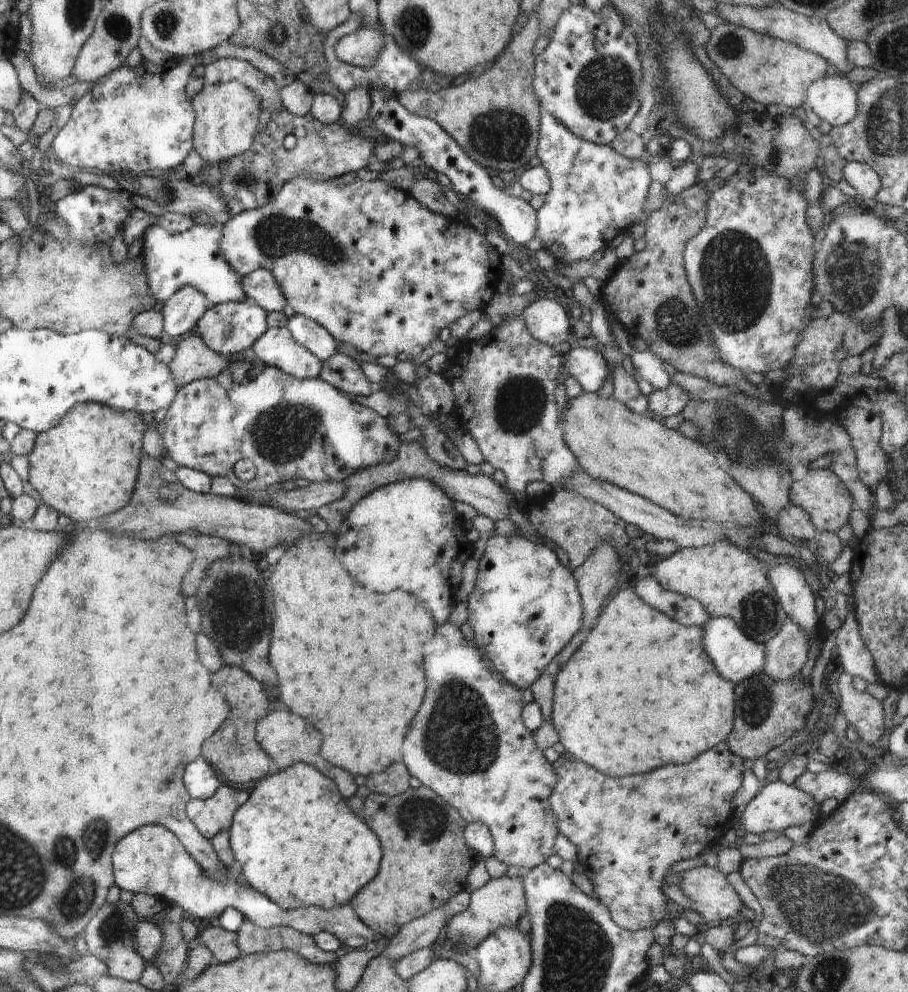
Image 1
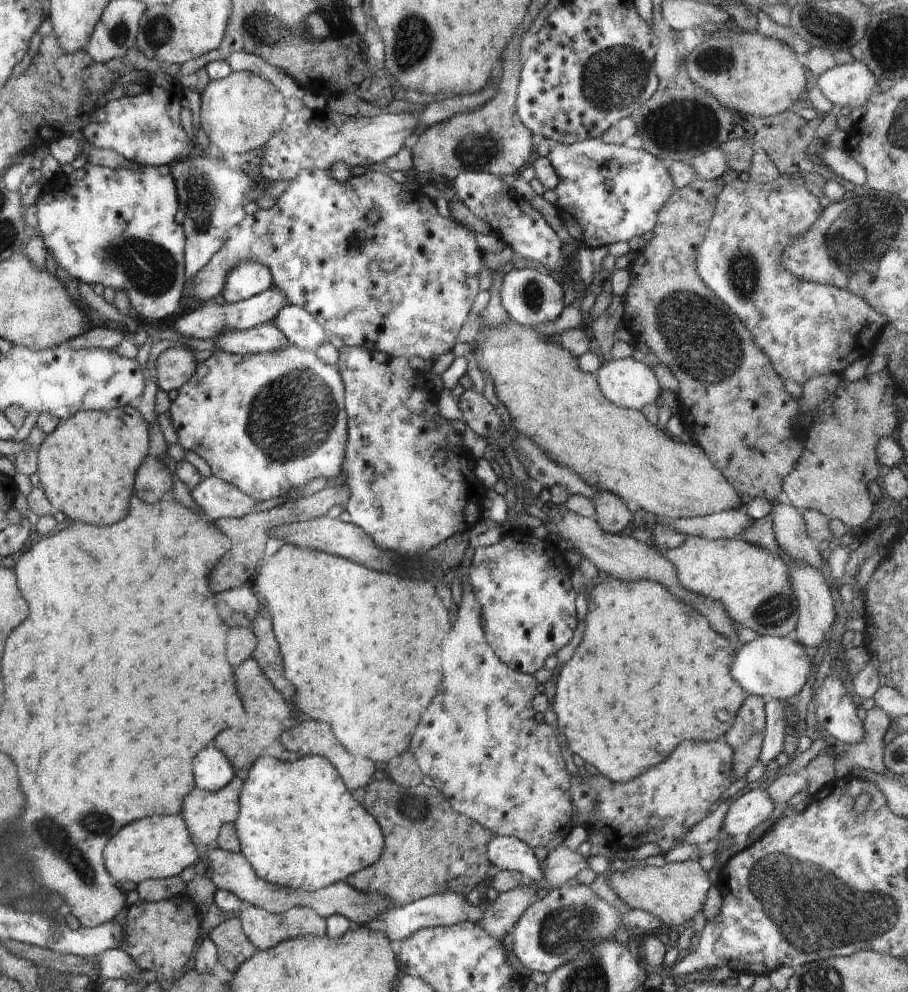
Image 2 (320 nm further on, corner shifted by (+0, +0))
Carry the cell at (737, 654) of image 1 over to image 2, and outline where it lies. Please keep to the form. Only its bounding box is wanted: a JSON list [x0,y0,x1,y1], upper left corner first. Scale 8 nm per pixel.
[732,635,810,702]

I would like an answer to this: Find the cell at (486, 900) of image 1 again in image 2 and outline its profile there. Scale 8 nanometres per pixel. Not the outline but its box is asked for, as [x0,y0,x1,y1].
[541,843,589,889]

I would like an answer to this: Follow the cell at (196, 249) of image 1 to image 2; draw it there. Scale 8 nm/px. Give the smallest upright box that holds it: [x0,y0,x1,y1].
[35,163,184,320]

